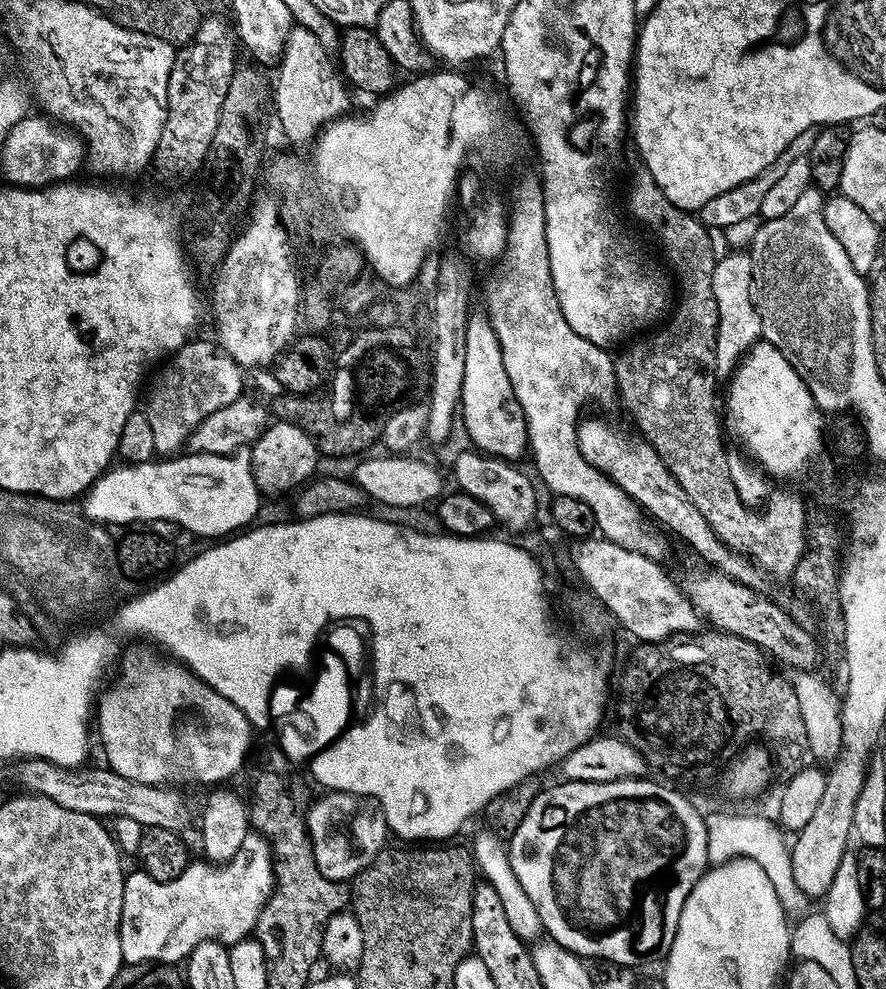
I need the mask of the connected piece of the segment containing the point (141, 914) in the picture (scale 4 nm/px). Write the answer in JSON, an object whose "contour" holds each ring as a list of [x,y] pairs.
{"contour":[[[252,830],[242,840],[242,845],[234,854],[234,858],[222,865],[211,865],[209,861],[201,861],[189,861],[186,870],[178,878],[170,880],[150,878],[148,872],[143,870],[127,873],[120,918],[120,946],[125,965],[142,962],[181,963],[203,941],[218,941],[222,945],[231,946],[247,939],[253,933],[257,916],[275,887],[275,863],[268,840]]]}

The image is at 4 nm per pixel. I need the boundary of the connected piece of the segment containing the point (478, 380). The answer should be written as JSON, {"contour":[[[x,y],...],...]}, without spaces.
{"contour":[[[469,319],[466,327],[466,374],[462,374],[458,413],[465,419],[472,443],[481,453],[509,462],[519,461],[519,456],[529,451],[528,427],[502,362],[502,346],[498,346],[498,338],[487,319]]]}

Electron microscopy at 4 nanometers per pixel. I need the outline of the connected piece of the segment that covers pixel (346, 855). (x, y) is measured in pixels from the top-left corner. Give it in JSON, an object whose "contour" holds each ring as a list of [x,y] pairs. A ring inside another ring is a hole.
{"contour":[[[355,792],[325,793],[318,802],[311,803],[305,815],[305,824],[319,873],[336,883],[355,879],[378,853],[384,851],[388,844],[386,838],[390,836],[377,801]]]}

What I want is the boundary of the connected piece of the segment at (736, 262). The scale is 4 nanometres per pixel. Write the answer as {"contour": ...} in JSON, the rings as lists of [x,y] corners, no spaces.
{"contour":[[[732,250],[729,256],[721,255],[714,266],[714,315],[716,333],[719,335],[717,348],[717,366],[721,373],[731,373],[739,359],[761,339],[762,318],[756,309],[756,297],[752,290],[752,257],[747,251]]]}

